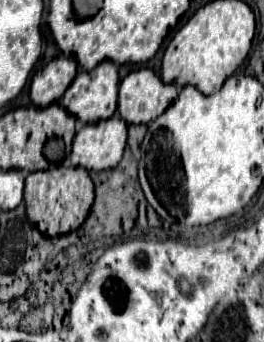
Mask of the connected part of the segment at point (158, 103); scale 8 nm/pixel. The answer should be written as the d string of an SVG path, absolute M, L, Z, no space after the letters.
M139 69L121 80L117 111L127 123L151 123L175 97L173 85L163 83L151 69Z

